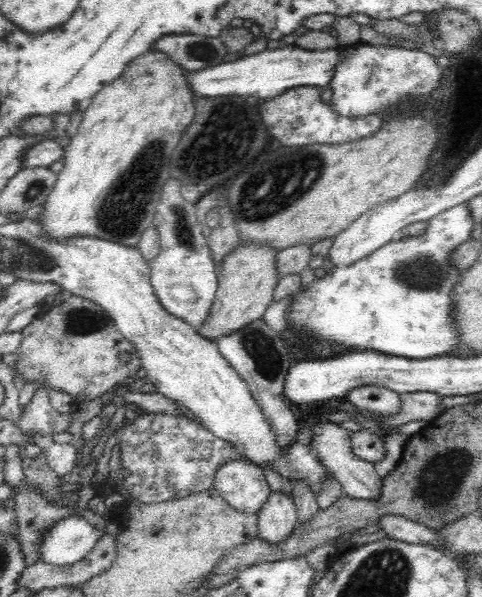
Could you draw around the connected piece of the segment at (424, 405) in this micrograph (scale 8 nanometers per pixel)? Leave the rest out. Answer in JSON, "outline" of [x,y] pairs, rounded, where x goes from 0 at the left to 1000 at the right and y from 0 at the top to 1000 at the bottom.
{"outline":[[[859,657],[830,660],[834,678],[830,692],[817,702],[797,702],[799,715],[822,715],[855,705],[882,704],[892,709],[940,682],[921,683],[917,663],[896,657]]]}

